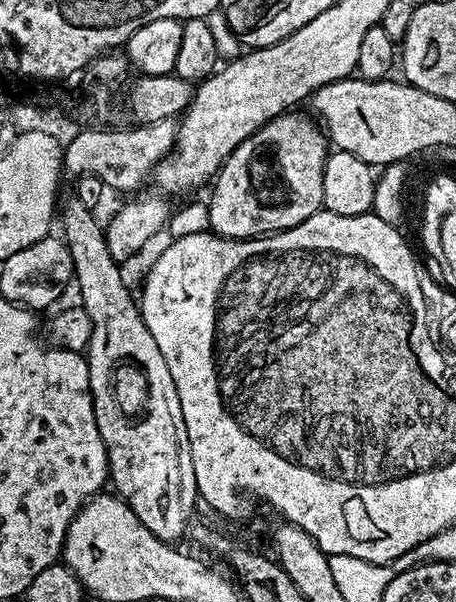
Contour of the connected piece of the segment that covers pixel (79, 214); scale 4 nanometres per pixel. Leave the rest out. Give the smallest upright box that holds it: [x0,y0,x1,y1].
[61,195,199,543]

